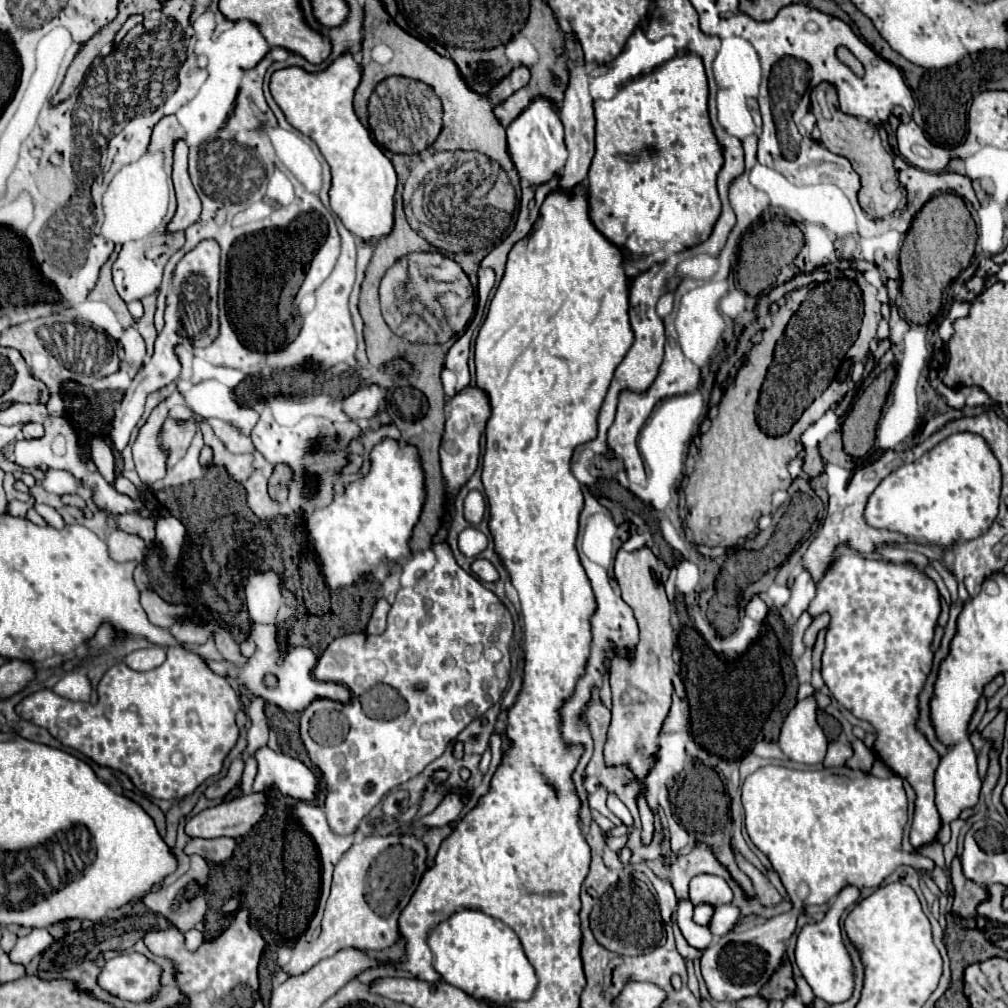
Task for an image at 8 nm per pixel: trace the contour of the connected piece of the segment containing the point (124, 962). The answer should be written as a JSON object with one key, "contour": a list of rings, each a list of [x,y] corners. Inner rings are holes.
{"contour":[[[129,951],[119,953],[105,963],[99,985],[113,995],[129,1001],[145,1001],[159,987],[161,969],[145,955]]]}

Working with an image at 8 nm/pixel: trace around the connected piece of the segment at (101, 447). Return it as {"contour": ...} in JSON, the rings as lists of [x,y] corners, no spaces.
{"contour":[[[91,437],[89,439],[89,449],[95,465],[99,467],[101,475],[109,485],[113,485],[113,451],[109,449],[107,441],[103,437]]]}

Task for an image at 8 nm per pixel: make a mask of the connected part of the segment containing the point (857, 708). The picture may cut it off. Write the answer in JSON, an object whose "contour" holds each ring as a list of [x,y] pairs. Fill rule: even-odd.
{"contour":[[[841,547],[835,555],[835,563],[831,565],[829,573],[817,583],[817,597],[811,601],[809,605],[809,613],[831,613],[831,625],[829,625],[829,631],[827,631],[827,637],[825,637],[825,651],[823,651],[823,681],[825,685],[829,687],[831,695],[845,707],[849,709],[855,717],[863,719],[863,721],[869,721],[875,729],[877,729],[877,743],[875,743],[875,753],[903,779],[909,781],[909,785],[915,789],[917,793],[917,799],[915,799],[915,813],[913,813],[913,825],[911,825],[911,845],[913,847],[921,847],[925,843],[931,843],[935,839],[935,833],[939,831],[939,825],[941,825],[941,819],[939,819],[939,813],[935,809],[935,803],[933,803],[933,797],[935,797],[935,791],[933,791],[933,775],[935,775],[935,769],[939,765],[939,757],[937,753],[933,751],[933,747],[927,743],[927,739],[915,729],[915,717],[917,717],[917,695],[925,683],[925,677],[931,669],[931,661],[933,661],[933,653],[931,653],[931,641],[933,641],[933,629],[935,629],[935,623],[937,623],[937,617],[941,613],[941,605],[939,605],[939,591],[937,587],[927,579],[927,575],[915,567],[909,567],[909,565],[889,565],[885,561],[869,561],[869,559],[863,559],[857,551],[851,551],[847,547]]]}

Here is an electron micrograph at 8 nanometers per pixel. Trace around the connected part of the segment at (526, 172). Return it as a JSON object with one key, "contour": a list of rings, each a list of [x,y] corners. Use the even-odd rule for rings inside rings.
{"contour":[[[547,97],[531,99],[531,103],[507,127],[507,145],[519,177],[529,181],[533,187],[559,173],[567,161],[567,147],[563,139],[563,123],[559,113],[553,109],[553,101]]]}

